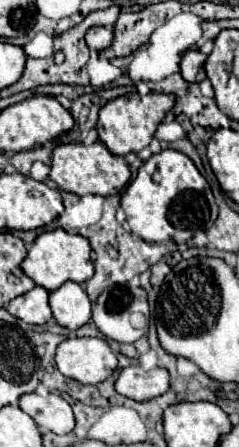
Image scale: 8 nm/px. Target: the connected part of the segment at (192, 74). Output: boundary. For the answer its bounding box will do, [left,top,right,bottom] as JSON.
[180,49,206,83]

